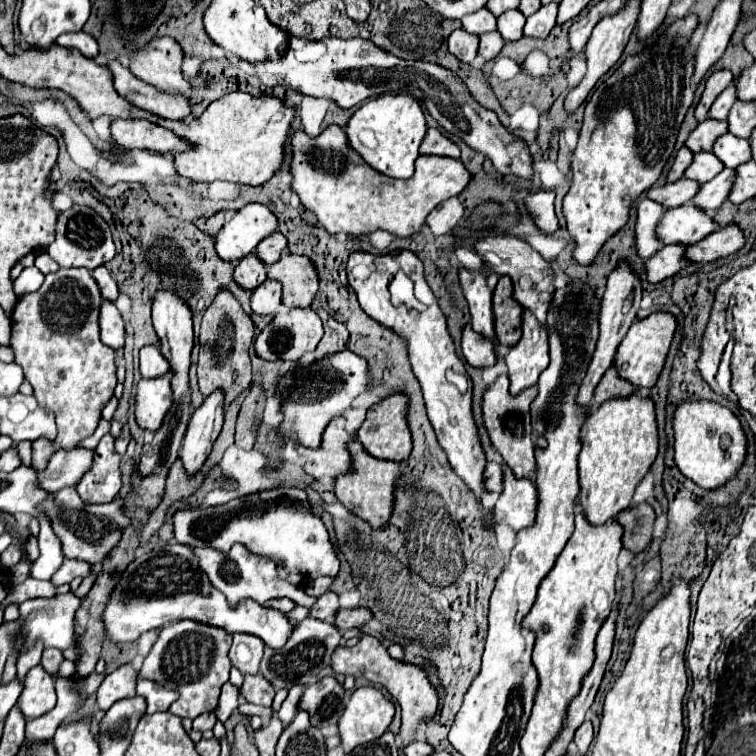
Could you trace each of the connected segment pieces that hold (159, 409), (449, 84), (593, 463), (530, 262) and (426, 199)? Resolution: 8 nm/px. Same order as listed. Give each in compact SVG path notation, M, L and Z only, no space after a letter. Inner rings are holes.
M166 373L158 379L140 379L140 383L136 385L134 417L138 427L148 431L160 429L162 419L172 405L170 377L172 373Z
M290 37L288 49L280 59L252 63L252 69L256 77L274 77L278 83L286 83L292 89L298 89L302 95L332 99L342 109L350 109L360 101L368 97L378 97L382 93L410 93L426 105L428 113L448 133L460 137L466 145L484 153L494 163L498 173L524 179L532 177L532 155L528 145L522 139L508 135L506 127L498 123L496 113L480 107L478 101L474 101L474 97L468 93L460 77L436 63L404 61L358 37L326 37L320 41Z
M630 395L628 399L606 401L584 421L580 443L578 505L590 525L602 525L628 509L636 485L644 479L656 459L658 429L652 399Z
M500 235L500 237L482 237L474 243L474 251L476 255L480 255L482 263L492 269L494 273L500 275L510 275L512 285L514 285L514 297L516 301L530 309L534 313L534 317L546 325L546 313L548 307L552 303L552 295L556 291L554 287L554 271L550 267L548 261L544 261L526 241L518 239L518 237L510 237L510 235Z
M338 125L326 127L314 139L310 139L302 129L296 129L290 143L290 189L332 235L346 233L358 237L382 229L396 237L410 237L422 229L424 219L432 209L442 201L456 197L470 181L470 173L462 161L438 155L420 155L416 159L416 173L406 181L388 179L382 173L372 171L362 161L362 157L348 145L344 129Z

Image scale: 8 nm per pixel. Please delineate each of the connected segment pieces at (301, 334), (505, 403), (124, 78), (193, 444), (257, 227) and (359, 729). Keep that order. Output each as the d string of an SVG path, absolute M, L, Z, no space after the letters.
M290 309L288 313L276 313L274 319L258 333L254 353L264 361L296 361L304 351L314 351L318 347L322 333L322 321L312 309Z
M498 375L498 379L488 385L482 395L482 419L490 435L492 447L502 455L504 463L512 469L516 477L532 477L536 469L534 449L532 449L532 427L530 427L530 405L538 395L538 387L524 389L524 393L510 395L508 375Z
M118 61L108 63L114 73L114 87L128 103L146 109L162 119L184 119L190 115L190 97L188 93L168 93L160 91L140 79L136 79L128 67Z
M214 391L206 397L206 401L192 413L184 445L180 451L180 461L188 473L188 477L196 475L206 457L212 451L212 445L222 429L224 421L224 407L222 407L222 393Z
M248 203L216 233L216 253L220 259L234 263L250 255L264 237L276 231L276 227L278 221L268 205Z
M360 687L352 693L340 721L340 739L350 753L356 745L376 741L394 719L394 703L376 687Z

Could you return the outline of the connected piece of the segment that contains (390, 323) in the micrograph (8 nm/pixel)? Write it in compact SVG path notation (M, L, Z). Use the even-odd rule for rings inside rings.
M356 251L350 255L350 261L348 261L348 281L350 281L352 289L356 291L358 303L366 311L366 315L372 317L376 323L392 329L400 339L404 339L404 343L408 347L408 359L412 365L412 373L416 375L416 379L420 383L422 397L426 403L426 413L428 413L428 419L436 431L438 443L446 451L452 469L480 497L482 493L486 493L484 479L482 479L486 459L484 459L484 451L480 447L478 431L476 431L476 425L472 419L472 407L470 407L472 397L470 397L470 393L460 393L452 383L446 381L446 375L444 375L446 369L454 369L458 373L466 373L466 369L464 369L464 363L456 357L452 337L446 329L446 317L440 311L440 307L438 307L438 303L424 279L422 261L412 251L396 251L392 255L372 255L372 253ZM398 269L404 269L404 273L414 281L414 297L426 305L426 311L414 315L402 307L392 305L388 283Z

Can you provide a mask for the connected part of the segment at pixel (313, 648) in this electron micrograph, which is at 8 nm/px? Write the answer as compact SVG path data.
M308 617L294 627L292 637L288 637L284 647L280 647L280 649L266 647L264 649L264 657L260 661L258 673L262 677L268 677L268 681L272 681L272 687L276 691L290 689L294 683L310 685L318 679L318 673L330 665L330 655L340 645L340 639L342 637L332 623L324 623L324 621L316 621L316 619Z

